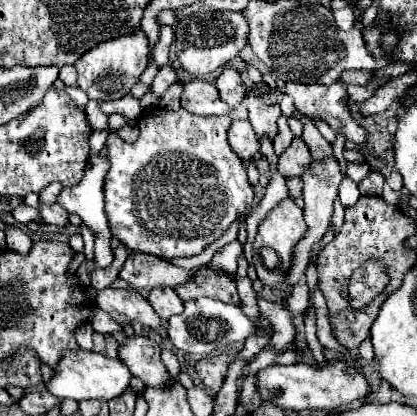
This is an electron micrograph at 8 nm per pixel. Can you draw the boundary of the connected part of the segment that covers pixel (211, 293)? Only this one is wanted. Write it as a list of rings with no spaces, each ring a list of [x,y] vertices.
[[[201,267],[197,271],[197,275],[185,283],[179,285],[175,289],[175,293],[183,299],[197,299],[197,297],[211,297],[211,299],[219,299],[223,303],[231,303],[231,305],[239,305],[239,295],[235,289],[235,279],[227,273],[221,271],[211,271]]]

